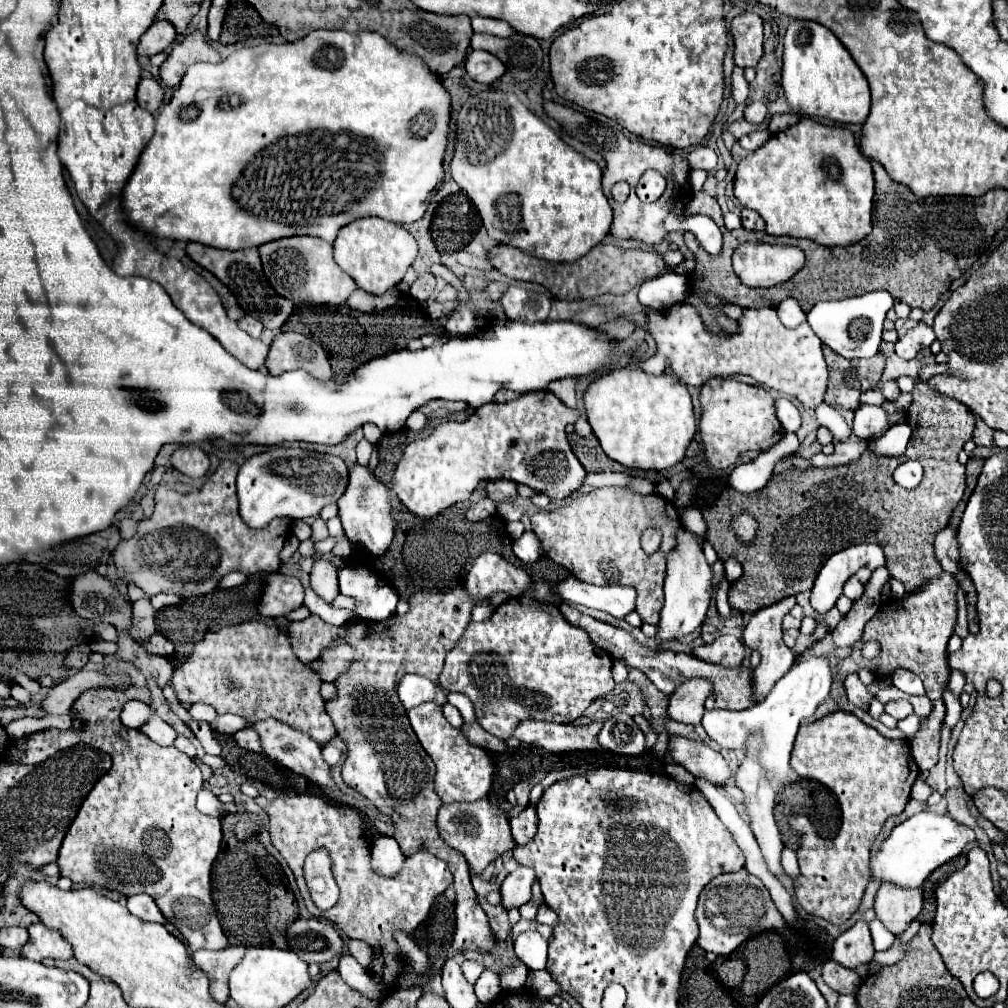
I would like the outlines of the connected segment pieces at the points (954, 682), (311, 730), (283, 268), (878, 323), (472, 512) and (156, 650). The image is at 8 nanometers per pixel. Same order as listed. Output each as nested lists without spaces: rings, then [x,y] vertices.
[[[951,670],[950,679],[949,679],[949,687],[955,695],[959,695],[963,691],[963,687],[966,684],[966,680],[963,674],[958,670]]]
[[[257,621],[239,623],[233,627],[219,629],[217,633],[205,635],[205,639],[195,645],[193,655],[171,677],[171,685],[177,693],[177,699],[183,705],[207,703],[217,711],[217,715],[233,713],[233,715],[243,717],[249,723],[273,717],[283,723],[291,723],[291,727],[307,731],[319,745],[327,743],[335,735],[335,727],[333,727],[331,717],[325,711],[325,699],[319,693],[321,679],[305,663],[295,659],[293,649],[287,639],[289,637],[285,635],[285,631],[267,627]]]
[[[295,235],[259,245],[265,277],[277,295],[291,299],[293,303],[317,303],[317,305],[341,305],[357,289],[355,281],[335,263],[333,247],[321,237]]]
[[[873,291],[869,295],[849,297],[843,301],[818,302],[806,315],[807,322],[825,345],[847,359],[861,359],[873,357],[879,351],[883,321],[891,307],[893,297],[887,291]]]
[[[489,497],[477,501],[477,503],[471,505],[469,511],[467,511],[467,519],[469,519],[469,521],[483,521],[483,519],[487,519],[487,517],[491,517],[491,515],[495,515],[495,507],[493,507],[493,501],[491,501]]]
[[[157,633],[149,639],[149,643],[147,643],[145,647],[147,647],[149,653],[153,653],[153,655],[161,655],[161,657],[167,657],[167,655],[171,655],[171,653],[175,651],[175,647],[173,647],[163,635],[157,635]]]

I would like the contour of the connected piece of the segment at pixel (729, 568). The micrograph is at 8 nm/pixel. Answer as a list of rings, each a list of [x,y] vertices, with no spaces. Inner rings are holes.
[[[729,557],[729,559],[725,561],[725,577],[727,577],[729,583],[737,581],[737,579],[741,577],[741,571],[743,571],[743,569],[741,569],[741,565],[739,565],[735,559]]]

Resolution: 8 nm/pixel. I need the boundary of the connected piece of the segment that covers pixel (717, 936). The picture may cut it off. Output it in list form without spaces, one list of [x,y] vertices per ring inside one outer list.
[[[747,869],[723,873],[715,877],[709,885],[705,885],[705,889],[699,895],[695,917],[701,931],[697,943],[701,945],[701,949],[721,957],[727,957],[743,941],[747,941],[753,935],[759,935],[761,931],[767,931],[769,927],[773,927],[773,931],[783,931],[785,927],[785,921],[777,911],[769,891],[761,883],[761,879],[747,873]]]

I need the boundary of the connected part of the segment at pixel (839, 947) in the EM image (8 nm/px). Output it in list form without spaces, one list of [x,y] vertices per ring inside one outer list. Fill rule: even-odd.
[[[859,919],[853,927],[849,927],[833,941],[831,959],[847,969],[855,969],[863,963],[869,963],[873,955],[875,949],[873,949],[869,925],[863,919]]]

